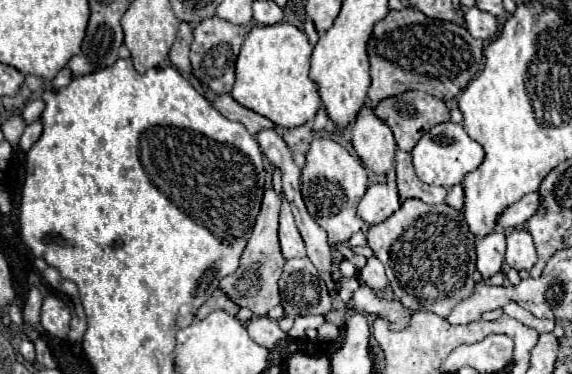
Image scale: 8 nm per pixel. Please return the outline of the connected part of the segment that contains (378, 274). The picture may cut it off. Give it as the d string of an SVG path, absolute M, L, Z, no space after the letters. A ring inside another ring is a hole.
M369 257L367 265L359 271L359 281L375 291L383 289L387 285L387 277L385 277L385 269L381 265L381 261L377 257Z

